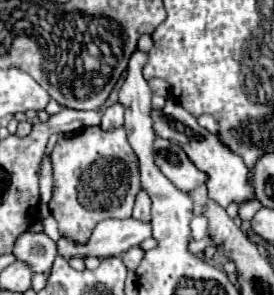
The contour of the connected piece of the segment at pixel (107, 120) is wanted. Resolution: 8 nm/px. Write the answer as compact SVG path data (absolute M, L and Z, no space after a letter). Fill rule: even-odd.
M116 103L116 105L108 107L108 109L104 109L100 127L102 129L116 129L116 127L120 127L124 123L124 113L126 113L126 109L124 109L122 103Z

